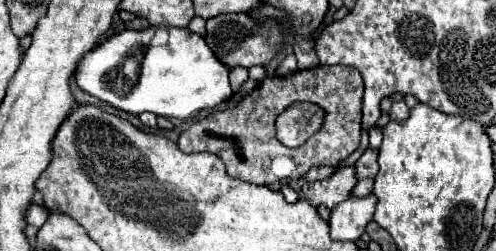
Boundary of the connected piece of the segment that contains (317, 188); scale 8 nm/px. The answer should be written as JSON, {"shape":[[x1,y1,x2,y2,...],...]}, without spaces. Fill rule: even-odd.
{"shape":[[346,166,346,168,338,168,330,178,320,180,320,182,306,182,304,188,300,190,300,194,312,204,312,206,320,206,324,204,326,208,334,208,338,202,346,200,350,190,356,184,356,176,354,176,354,166]]}

